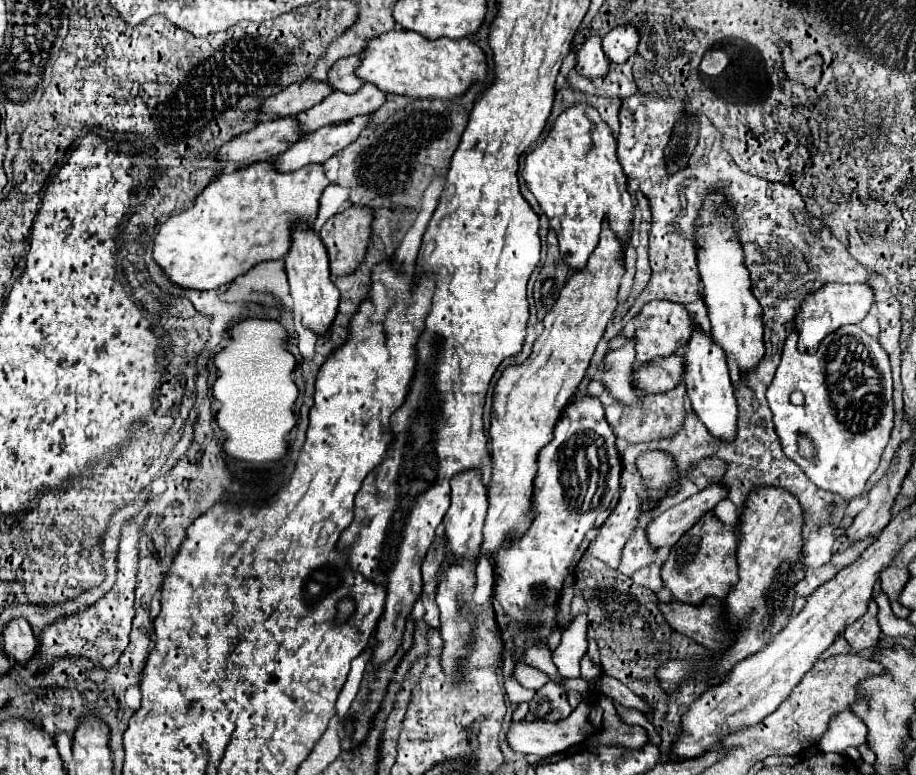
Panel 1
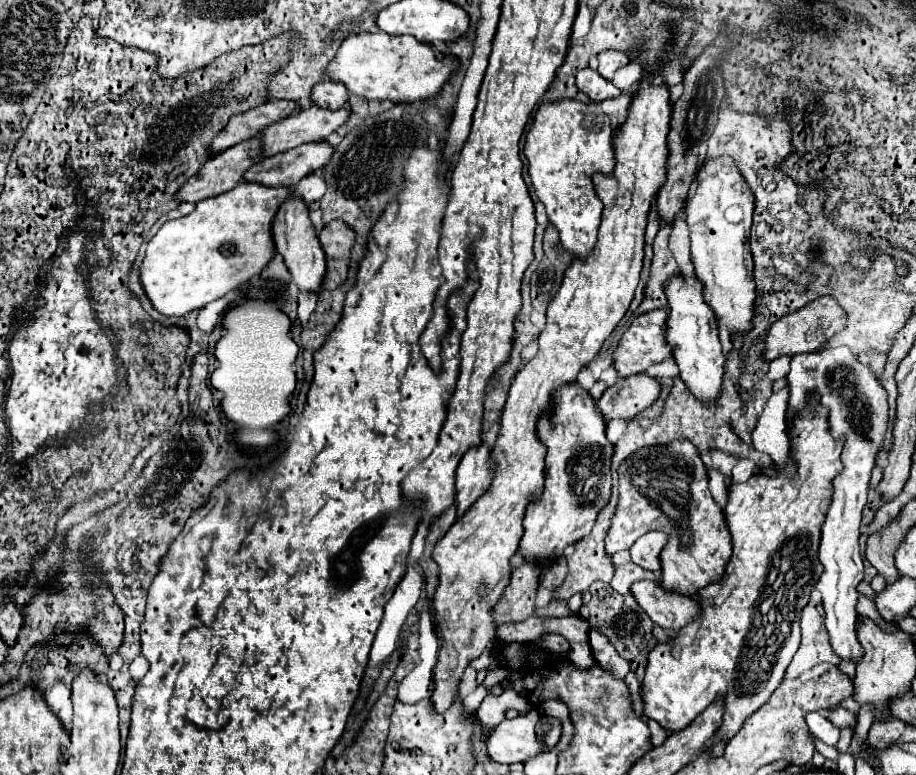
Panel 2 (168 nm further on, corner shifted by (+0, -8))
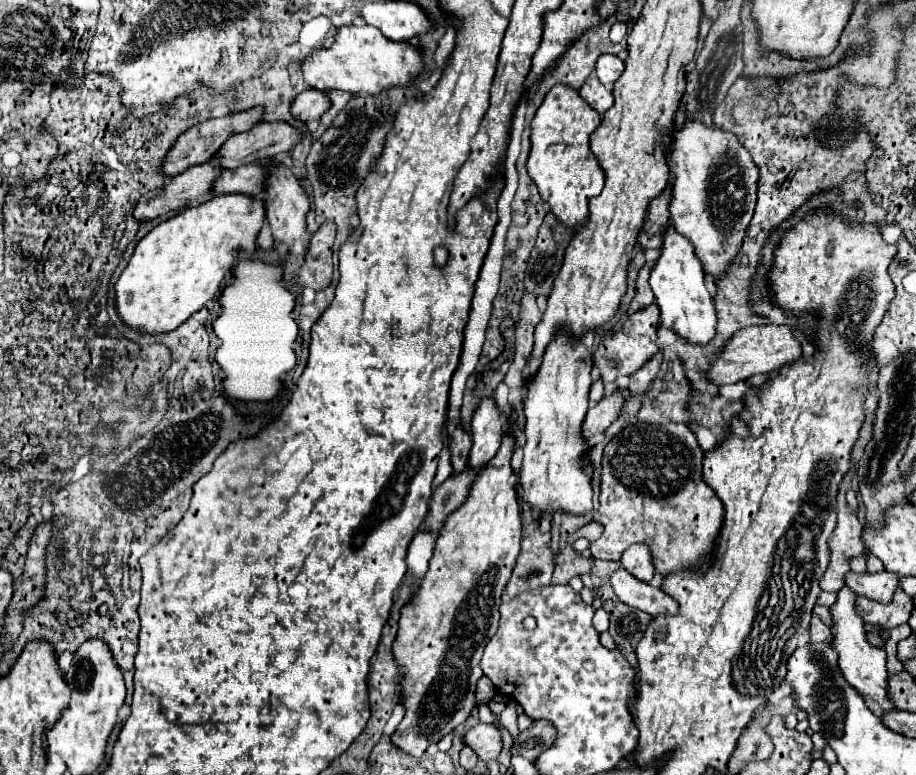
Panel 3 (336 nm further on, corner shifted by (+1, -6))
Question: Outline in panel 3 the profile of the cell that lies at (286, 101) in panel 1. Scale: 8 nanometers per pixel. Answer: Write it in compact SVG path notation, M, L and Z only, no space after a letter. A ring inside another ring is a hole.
M252 108L252 110L246 110L246 112L232 112L232 114L226 114L226 116L222 116L222 118L210 118L210 120L206 120L206 122L202 122L202 124L192 126L190 130L186 130L186 132L176 140L176 144L172 146L172 150L170 150L168 156L164 158L160 172L170 178L170 176L176 176L176 174L184 172L184 170L190 168L190 166L208 162L208 160L212 158L212 154L214 154L232 134L246 132L246 130L250 130L254 124L258 124L260 118L262 118L260 112L262 112L262 108Z

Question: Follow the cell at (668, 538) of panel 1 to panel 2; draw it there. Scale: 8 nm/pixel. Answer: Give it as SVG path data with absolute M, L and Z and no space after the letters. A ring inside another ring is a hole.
M665 532L643 534L631 546L631 560L645 570L659 572L659 556L661 556L661 550L665 548L667 540L669 540L669 534L665 534Z

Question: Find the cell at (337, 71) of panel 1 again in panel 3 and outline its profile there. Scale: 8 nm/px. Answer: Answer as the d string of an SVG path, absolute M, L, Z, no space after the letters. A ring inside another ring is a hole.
M306 90L306 92L296 96L290 112L300 122L312 122L312 120L320 120L320 116L328 110L328 106L330 106L330 100L324 92Z

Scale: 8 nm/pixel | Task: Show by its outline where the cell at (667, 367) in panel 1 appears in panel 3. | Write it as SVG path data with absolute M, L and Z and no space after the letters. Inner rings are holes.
M620 390L612 392L610 396L604 396L598 404L594 404L582 422L584 440L592 438L594 434L604 432L618 418L622 404L624 404L624 394Z

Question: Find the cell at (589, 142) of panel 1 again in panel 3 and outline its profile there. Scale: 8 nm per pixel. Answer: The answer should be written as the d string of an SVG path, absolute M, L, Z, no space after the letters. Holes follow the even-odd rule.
M568 84L554 86L532 120L532 150L526 162L528 174L550 210L572 228L580 228L586 222L588 200L604 188L604 170L588 146L588 138L598 126L600 114L578 96L578 90L568 88Z

